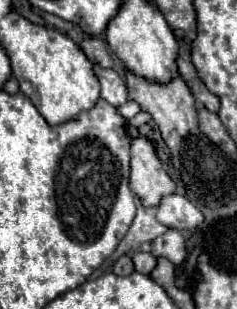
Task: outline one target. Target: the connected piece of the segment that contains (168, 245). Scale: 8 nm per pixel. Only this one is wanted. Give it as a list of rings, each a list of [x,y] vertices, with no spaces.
[[[168,230],[150,242],[154,258],[166,258],[172,264],[180,264],[186,258],[184,238],[178,230]]]

